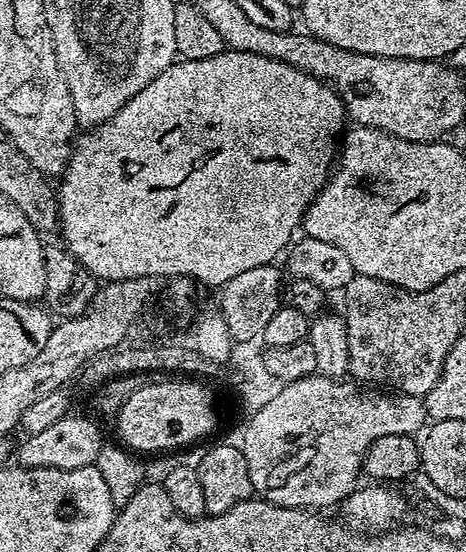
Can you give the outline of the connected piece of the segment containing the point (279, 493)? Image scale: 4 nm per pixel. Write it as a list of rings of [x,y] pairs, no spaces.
[[[310,374],[308,377],[302,377],[300,380],[285,383],[278,394],[274,396],[269,404],[265,404],[255,415],[248,418],[246,431],[242,434],[240,445],[244,456],[248,460],[248,476],[252,476],[254,493],[259,499],[271,502],[277,506],[287,506],[293,510],[303,508],[322,508],[318,506],[330,506],[333,502],[341,503],[351,490],[355,489],[358,478],[358,470],[363,469],[366,450],[380,436],[400,436],[401,434],[417,435],[417,430],[421,431],[427,425],[425,403],[417,395],[396,395],[384,392],[372,392],[374,394],[364,394],[354,390],[348,382],[324,377],[321,374]]]

